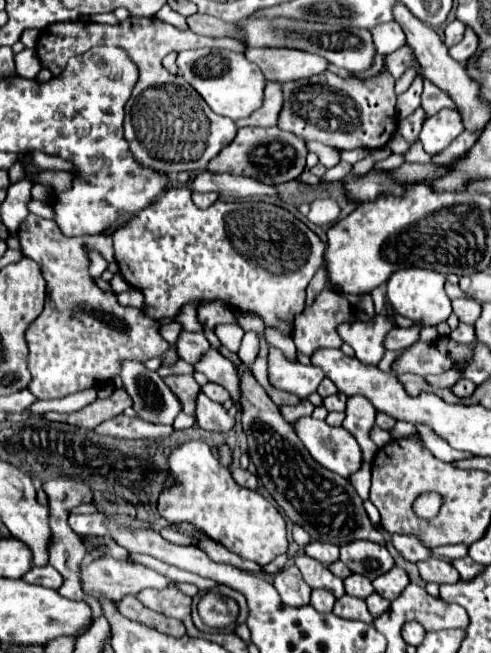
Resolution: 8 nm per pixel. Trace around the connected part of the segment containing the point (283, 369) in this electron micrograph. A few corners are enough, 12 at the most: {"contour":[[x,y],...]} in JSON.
{"contour":[[269,347],[275,389],[309,397],[325,373],[293,363]]}

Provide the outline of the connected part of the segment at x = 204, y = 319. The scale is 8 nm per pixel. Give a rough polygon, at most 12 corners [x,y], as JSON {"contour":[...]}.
{"contour":[[221,301],[199,303],[197,321],[215,329],[235,323],[231,309]]}

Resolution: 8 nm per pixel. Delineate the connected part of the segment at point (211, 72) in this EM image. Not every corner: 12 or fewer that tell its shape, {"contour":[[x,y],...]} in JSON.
{"contour":[[193,49],[179,73],[233,121],[263,103],[267,79],[231,49]]}

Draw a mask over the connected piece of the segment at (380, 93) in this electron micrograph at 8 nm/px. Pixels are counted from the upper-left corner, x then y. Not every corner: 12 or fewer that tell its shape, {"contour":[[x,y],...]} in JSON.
{"contour":[[395,79],[283,85],[279,127],[333,149],[393,137]]}

